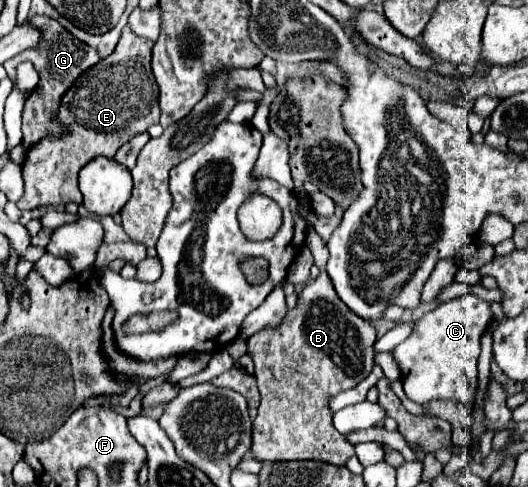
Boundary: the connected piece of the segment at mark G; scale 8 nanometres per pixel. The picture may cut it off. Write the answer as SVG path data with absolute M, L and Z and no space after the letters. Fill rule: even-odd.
M34 16L34 18L30 18L30 26L40 30L42 36L40 36L38 48L28 48L18 54L20 60L30 60L40 74L40 84L26 100L26 106L22 112L22 132L24 132L22 146L26 150L32 144L40 142L42 138L48 138L48 136L62 138L62 136L70 134L70 128L64 122L56 120L54 112L60 108L62 96L66 94L68 88L72 88L72 84L78 80L78 76L98 62L98 52L94 48L86 46L84 42L80 42L78 38L74 38L58 20L48 18L48 16Z

